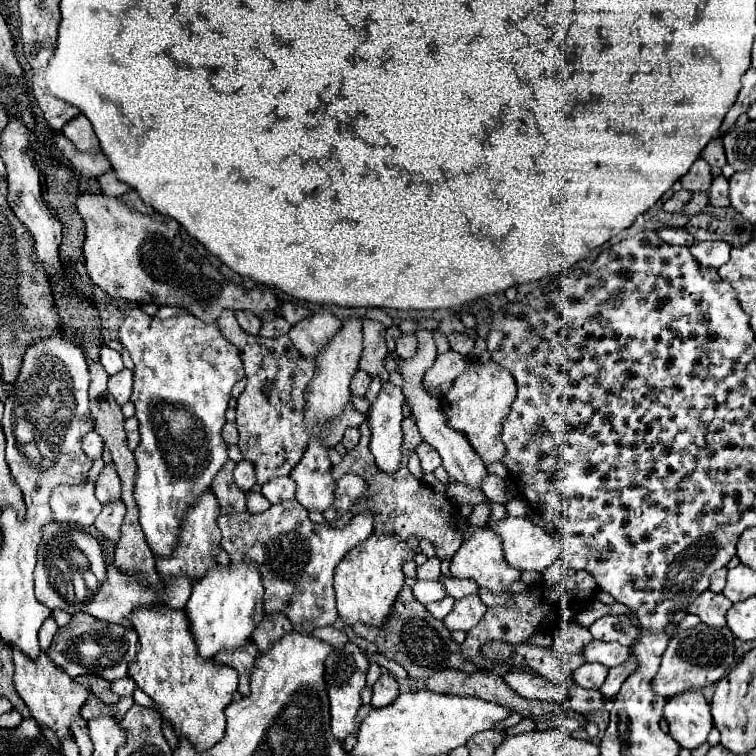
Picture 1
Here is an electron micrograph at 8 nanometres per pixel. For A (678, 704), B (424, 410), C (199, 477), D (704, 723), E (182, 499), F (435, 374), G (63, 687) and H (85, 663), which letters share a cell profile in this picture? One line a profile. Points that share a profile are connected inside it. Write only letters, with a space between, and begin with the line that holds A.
A D
B
C E
F
G
H

